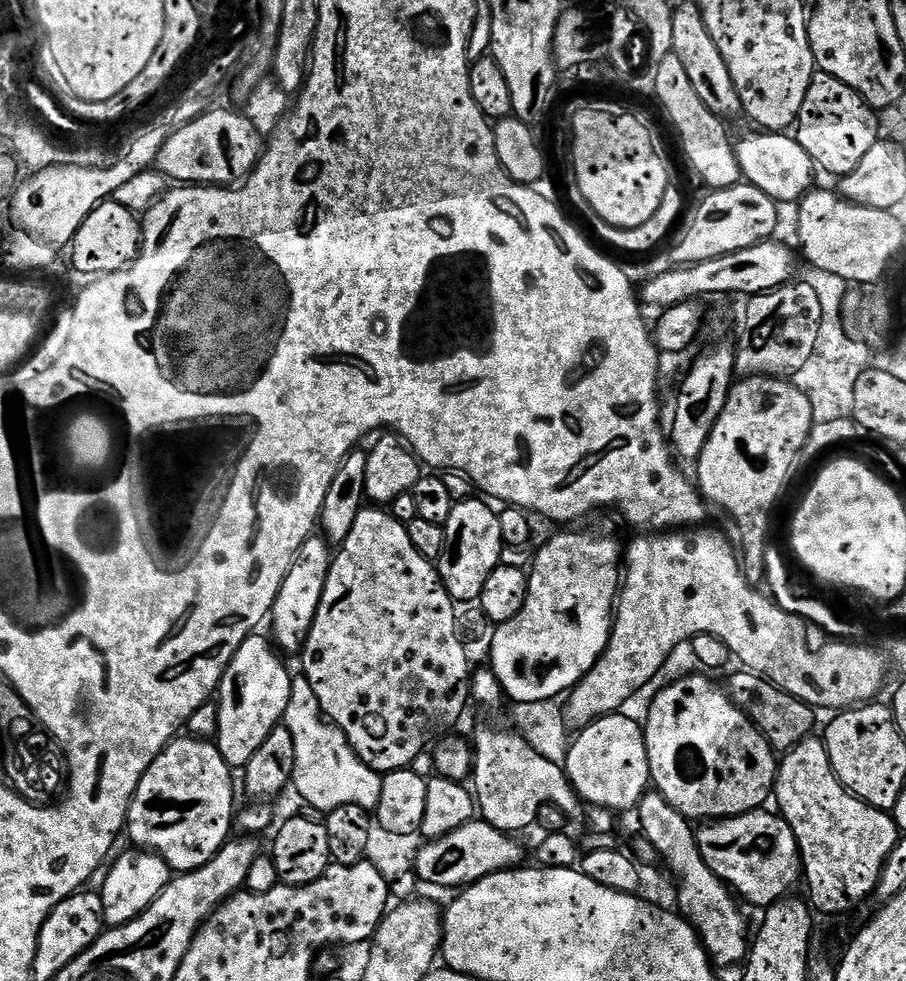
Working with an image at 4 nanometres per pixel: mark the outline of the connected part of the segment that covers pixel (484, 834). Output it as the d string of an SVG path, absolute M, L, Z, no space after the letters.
M473 818L469 824L454 830L438 840L429 840L417 854L414 876L424 884L433 884L436 888L463 889L477 884L492 872L503 872L513 866L525 863L524 852L520 849L519 839L509 833L499 832L483 818Z

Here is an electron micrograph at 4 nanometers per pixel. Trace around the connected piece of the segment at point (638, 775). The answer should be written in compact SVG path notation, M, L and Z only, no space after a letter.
M613 714L602 716L592 724L579 729L580 734L569 743L566 771L568 780L576 789L576 795L584 801L585 805L597 804L600 808L609 808L612 812L624 812L635 809L644 793L649 791L652 775L650 774L650 762L646 754L646 742L644 741L644 729L641 721L631 720L625 714Z

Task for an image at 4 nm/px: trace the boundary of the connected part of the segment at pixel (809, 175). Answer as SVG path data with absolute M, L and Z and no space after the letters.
M751 130L739 141L735 141L736 157L740 167L740 175L749 184L753 184L762 194L766 194L777 205L795 205L813 191L812 184L818 177L818 169L810 154L802 150L795 135Z

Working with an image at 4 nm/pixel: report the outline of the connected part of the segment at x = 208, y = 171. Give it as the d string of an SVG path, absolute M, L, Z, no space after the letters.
M216 108L207 112L173 131L158 154L155 167L161 176L184 186L239 185L259 165L262 137L243 111L227 112L224 108Z

